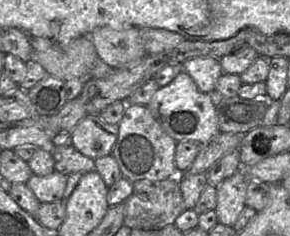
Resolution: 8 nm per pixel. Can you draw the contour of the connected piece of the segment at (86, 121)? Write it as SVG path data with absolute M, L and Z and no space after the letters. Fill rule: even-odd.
M99 114L87 115L72 130L72 145L96 160L112 153L118 133L119 124L106 123Z

